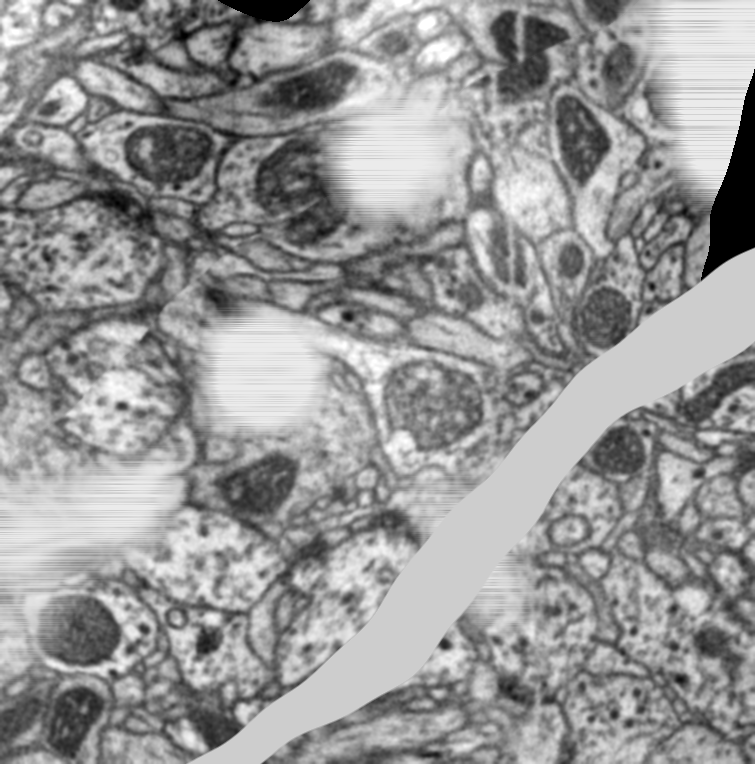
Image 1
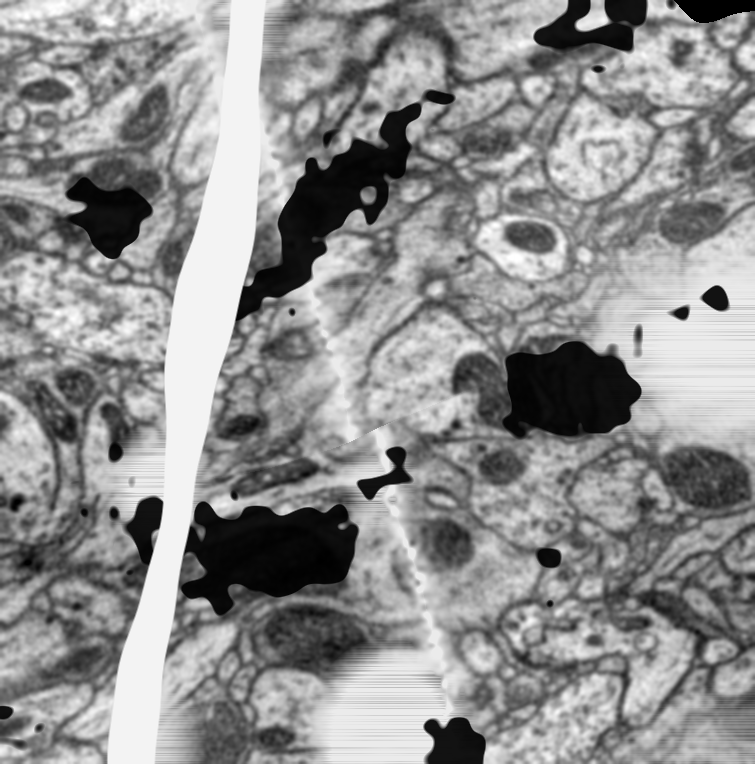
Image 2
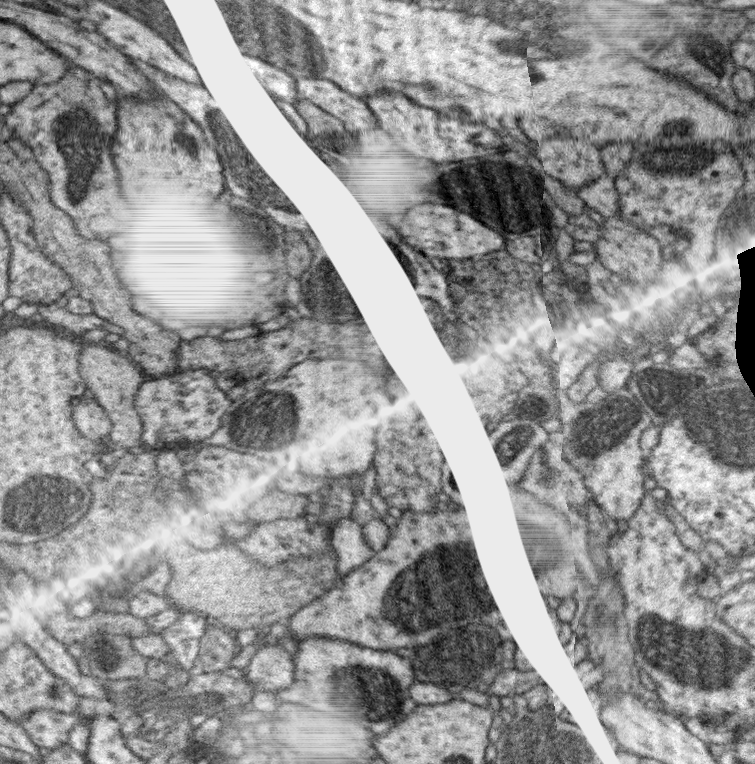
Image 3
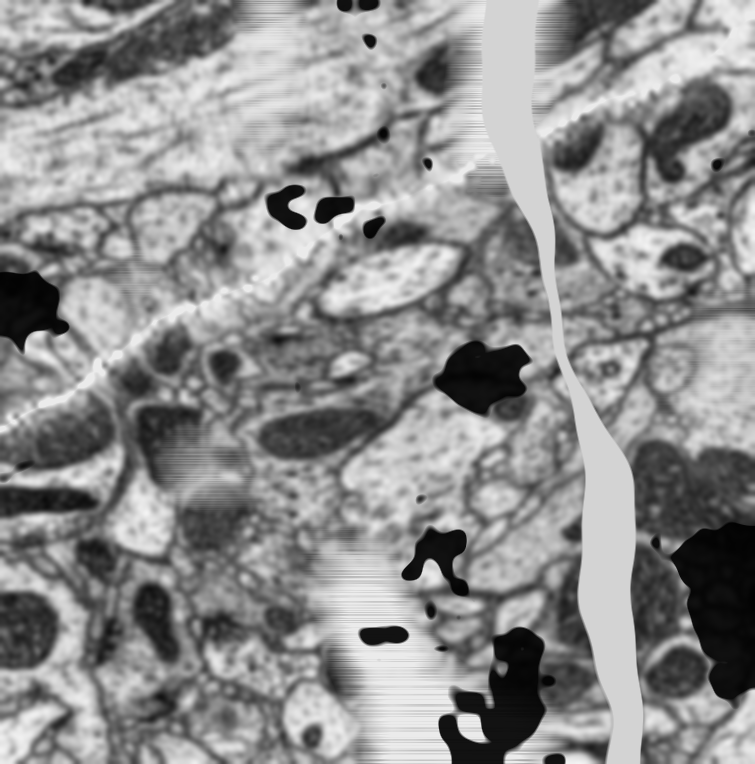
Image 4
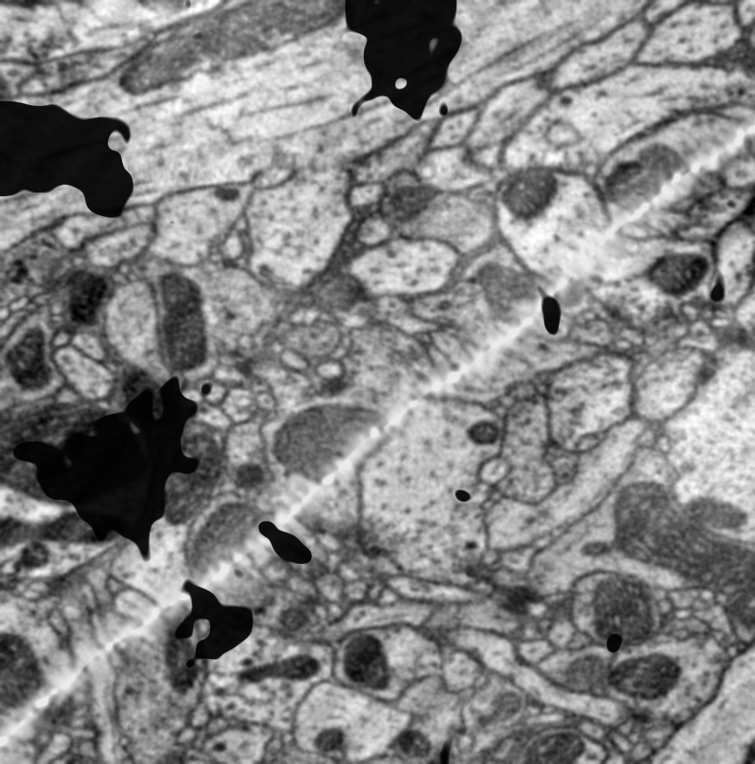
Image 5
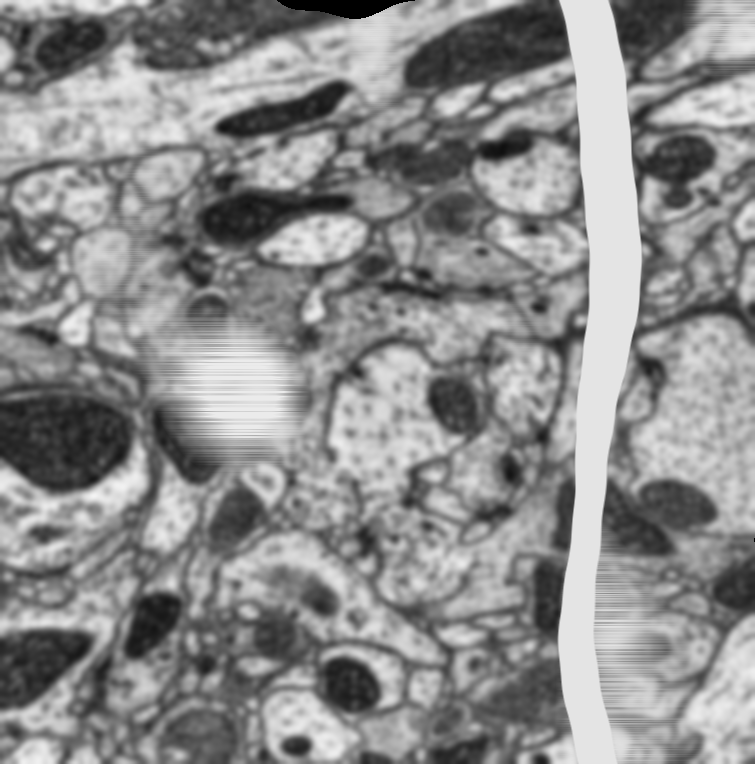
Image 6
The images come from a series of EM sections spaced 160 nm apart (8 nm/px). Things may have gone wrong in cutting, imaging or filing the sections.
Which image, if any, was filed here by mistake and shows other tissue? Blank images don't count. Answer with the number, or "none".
1

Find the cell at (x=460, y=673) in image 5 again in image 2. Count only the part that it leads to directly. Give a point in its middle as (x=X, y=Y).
(x=480, y=653)

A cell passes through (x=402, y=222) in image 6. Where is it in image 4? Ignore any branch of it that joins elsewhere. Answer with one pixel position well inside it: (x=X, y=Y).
(x=468, y=291)

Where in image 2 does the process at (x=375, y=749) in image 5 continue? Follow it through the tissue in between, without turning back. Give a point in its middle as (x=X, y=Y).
(x=294, y=712)

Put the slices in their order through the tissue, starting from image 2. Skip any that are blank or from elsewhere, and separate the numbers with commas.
2, 3, 6, 4, 5

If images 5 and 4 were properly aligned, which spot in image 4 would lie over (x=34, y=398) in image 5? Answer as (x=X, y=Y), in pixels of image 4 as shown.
(x=0, y=394)

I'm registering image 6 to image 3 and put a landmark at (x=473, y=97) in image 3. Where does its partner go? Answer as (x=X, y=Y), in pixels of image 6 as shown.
(x=245, y=125)

